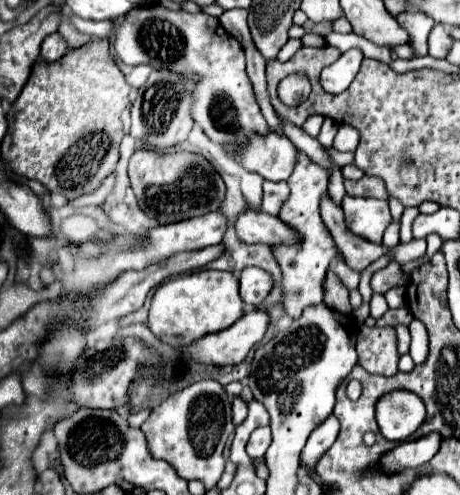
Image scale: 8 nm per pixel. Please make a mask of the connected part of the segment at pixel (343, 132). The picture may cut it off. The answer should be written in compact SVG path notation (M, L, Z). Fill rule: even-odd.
M341 125L339 131L337 131L337 137L335 137L333 147L337 151L355 151L357 145L359 145L359 133L353 127Z

